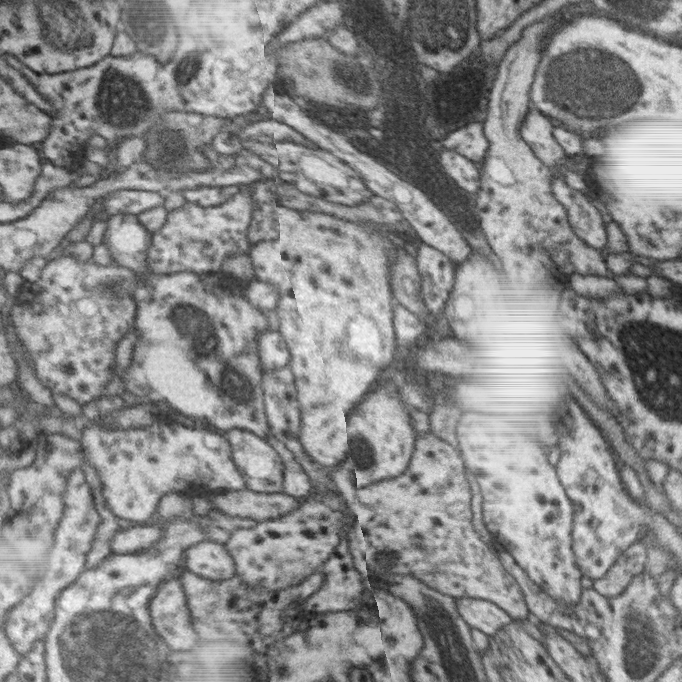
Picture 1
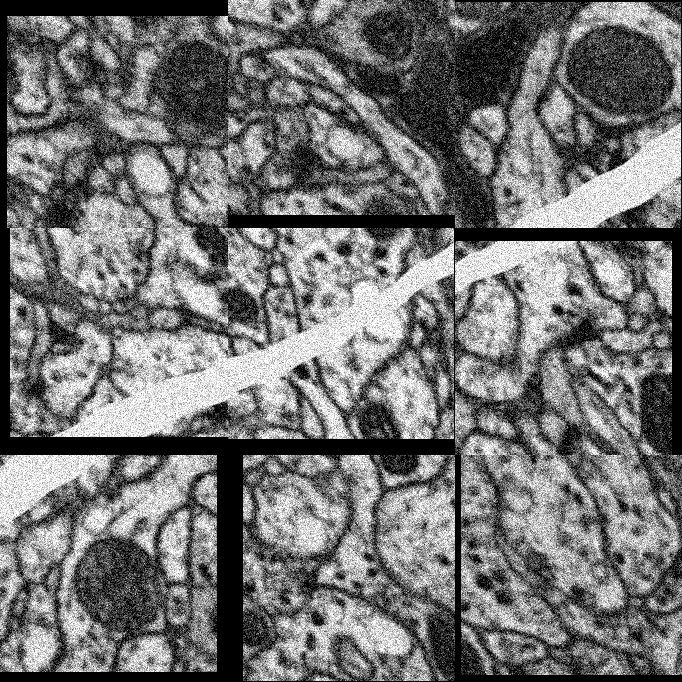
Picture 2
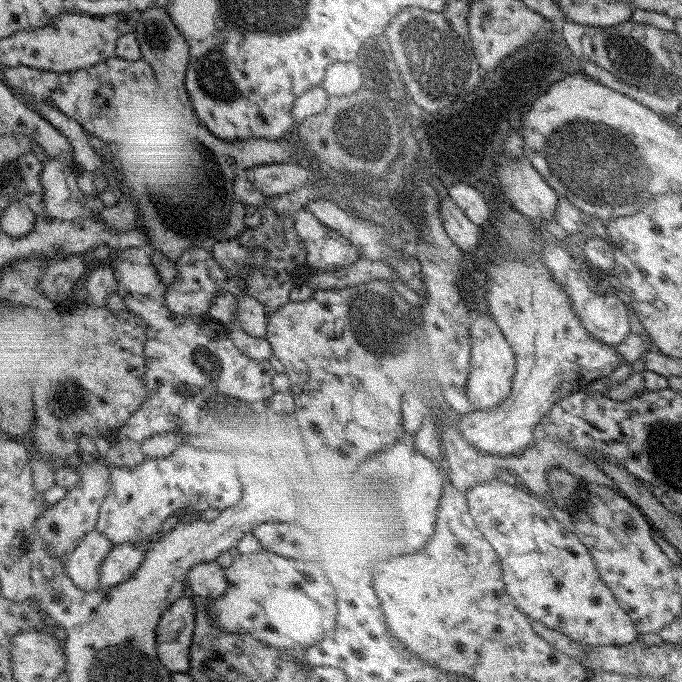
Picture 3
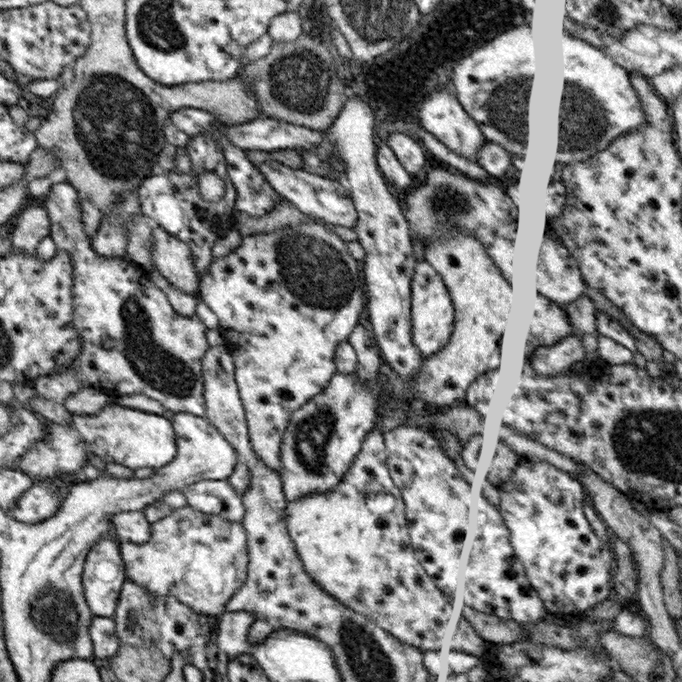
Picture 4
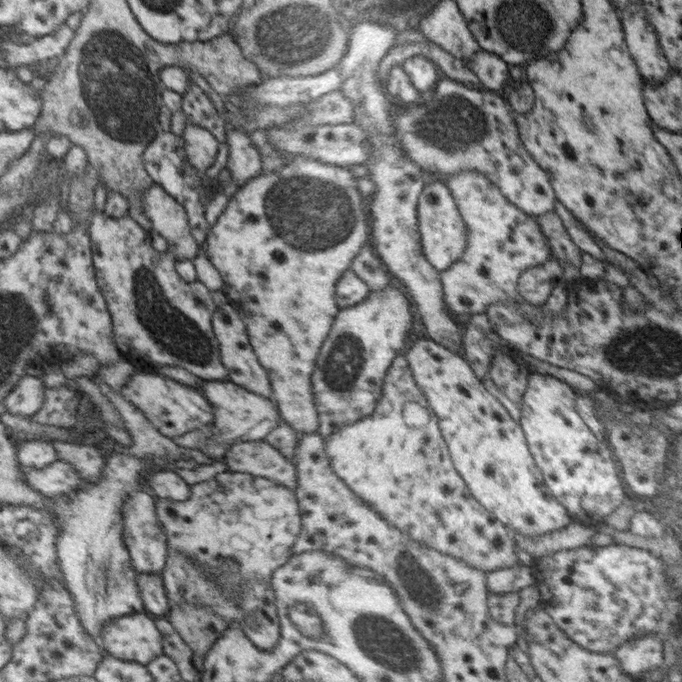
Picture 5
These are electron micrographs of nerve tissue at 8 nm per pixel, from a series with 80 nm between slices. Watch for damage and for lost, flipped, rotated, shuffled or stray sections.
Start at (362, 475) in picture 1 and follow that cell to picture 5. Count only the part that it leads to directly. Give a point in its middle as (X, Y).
(354, 361)

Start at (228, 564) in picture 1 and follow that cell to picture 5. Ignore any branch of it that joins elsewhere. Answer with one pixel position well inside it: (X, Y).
(167, 485)

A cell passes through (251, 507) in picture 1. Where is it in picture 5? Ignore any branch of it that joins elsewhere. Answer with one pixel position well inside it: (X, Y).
(257, 458)

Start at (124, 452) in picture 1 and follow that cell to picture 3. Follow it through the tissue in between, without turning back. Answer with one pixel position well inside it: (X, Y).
(140, 502)

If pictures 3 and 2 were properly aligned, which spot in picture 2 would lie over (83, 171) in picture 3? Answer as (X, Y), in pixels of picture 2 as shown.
(94, 61)

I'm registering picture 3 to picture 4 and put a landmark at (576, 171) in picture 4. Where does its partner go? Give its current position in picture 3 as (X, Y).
(619, 221)

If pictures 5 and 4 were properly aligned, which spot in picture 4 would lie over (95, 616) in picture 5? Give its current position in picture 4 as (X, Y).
(33, 652)

